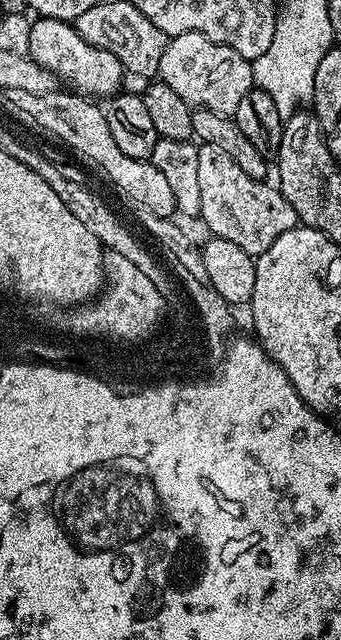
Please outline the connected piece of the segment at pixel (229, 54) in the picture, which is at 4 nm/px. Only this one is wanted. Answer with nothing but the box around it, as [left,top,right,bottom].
[157,32,254,117]

